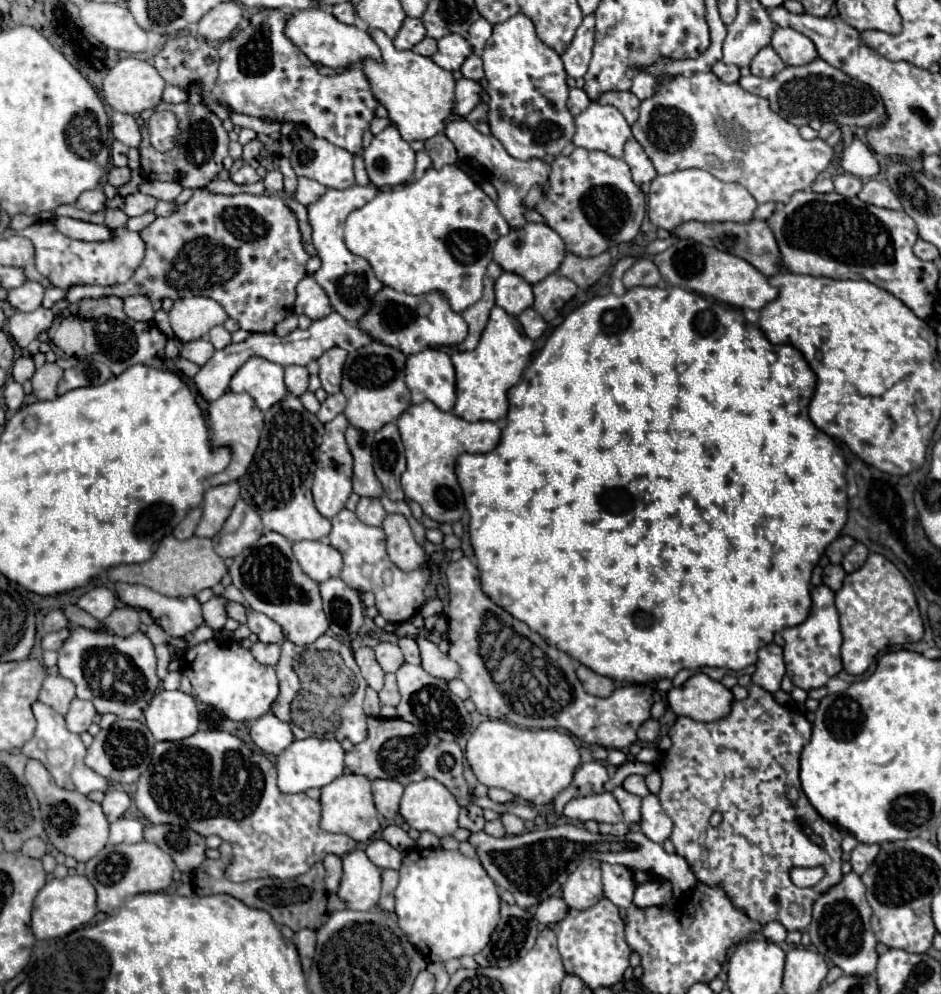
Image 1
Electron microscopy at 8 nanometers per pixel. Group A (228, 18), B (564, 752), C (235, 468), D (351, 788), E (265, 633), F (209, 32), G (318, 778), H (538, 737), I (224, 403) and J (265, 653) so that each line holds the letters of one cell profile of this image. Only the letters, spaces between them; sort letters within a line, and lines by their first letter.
A F
B H
C I
D
E
G
J

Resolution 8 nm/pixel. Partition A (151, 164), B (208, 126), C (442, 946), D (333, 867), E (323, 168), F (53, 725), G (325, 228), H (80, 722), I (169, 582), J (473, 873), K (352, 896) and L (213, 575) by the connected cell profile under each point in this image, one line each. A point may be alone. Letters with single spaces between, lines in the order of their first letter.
A B
C J
D
E
F
G
H
I L
K

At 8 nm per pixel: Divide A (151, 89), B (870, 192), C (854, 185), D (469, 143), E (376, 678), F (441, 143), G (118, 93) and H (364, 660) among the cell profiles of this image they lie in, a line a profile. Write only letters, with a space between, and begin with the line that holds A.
A G
B
C
D
E H
F

